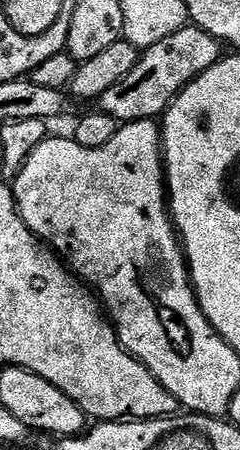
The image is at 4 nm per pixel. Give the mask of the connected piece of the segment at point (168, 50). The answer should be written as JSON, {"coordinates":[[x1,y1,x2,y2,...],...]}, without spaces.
{"coordinates":[[187,25,172,33,172,37,164,37,164,41,156,41,156,45,145,48,139,54,136,69,102,95,100,109,116,117,119,124,135,123,141,119,157,120,192,80,212,69,223,55,223,44,216,37,204,33,204,29]]}

